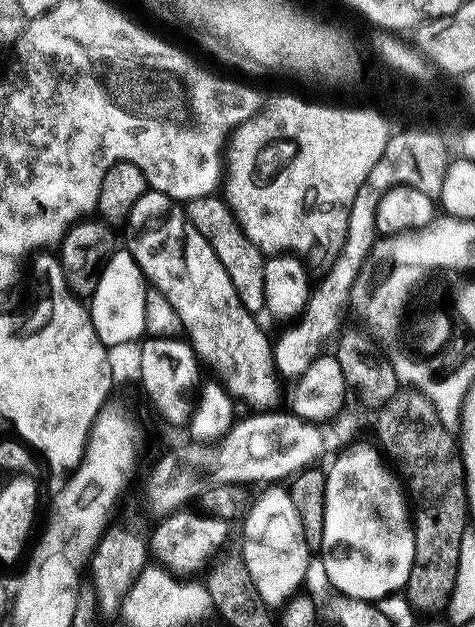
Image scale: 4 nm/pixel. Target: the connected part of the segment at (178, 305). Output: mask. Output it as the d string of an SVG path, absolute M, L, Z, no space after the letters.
M149 191L134 203L127 229L126 248L144 272L145 282L164 295L177 312L192 350L207 368L209 365L216 372L215 380L227 396L245 401L252 411L275 410L282 378L276 371L273 342L268 342L257 318L242 307L226 267L218 263L214 247L188 221L185 206L164 193Z

